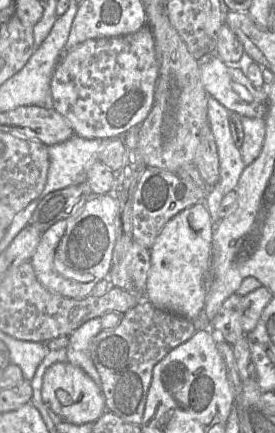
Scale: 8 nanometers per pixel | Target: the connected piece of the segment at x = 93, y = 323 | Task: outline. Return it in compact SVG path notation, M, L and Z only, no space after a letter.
M100 318L86 321L69 335L67 362L81 368L101 388L101 379L89 355L91 340L102 330Z

